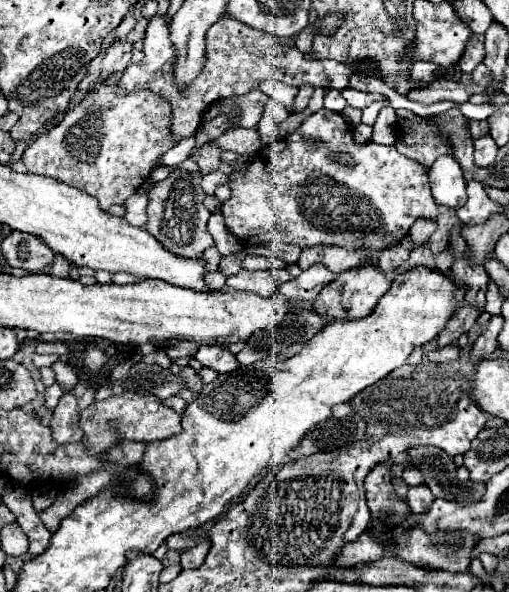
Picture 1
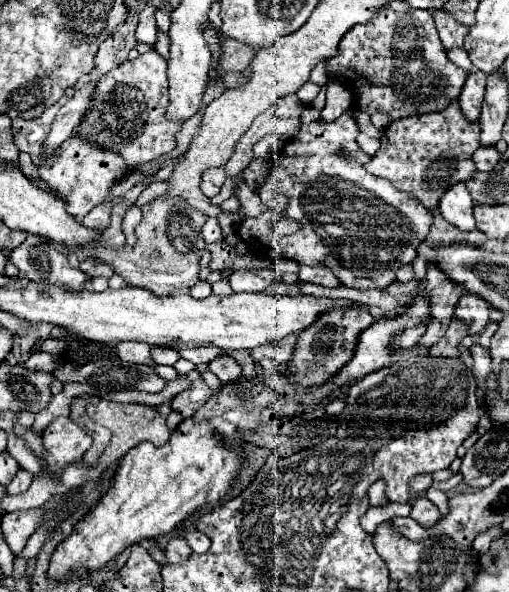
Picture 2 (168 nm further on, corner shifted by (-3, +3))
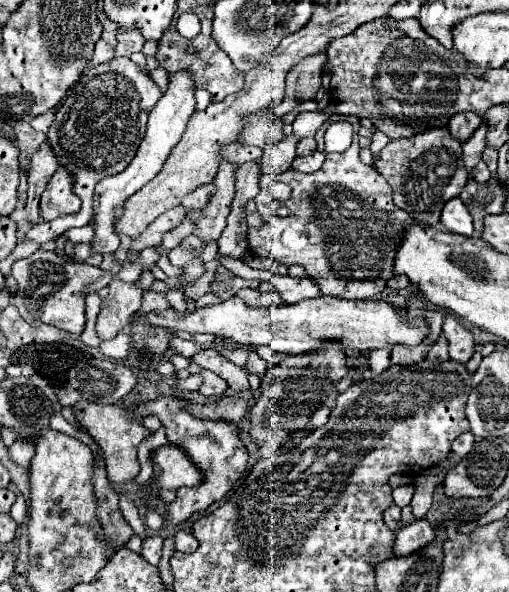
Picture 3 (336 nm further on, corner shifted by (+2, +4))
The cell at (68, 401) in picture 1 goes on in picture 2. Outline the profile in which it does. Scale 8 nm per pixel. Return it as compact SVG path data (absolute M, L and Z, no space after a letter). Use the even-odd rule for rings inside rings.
M71 418L53 420L43 432L43 448L47 466L59 474L63 466L77 462L83 458L87 448L91 446L91 436L83 432Z

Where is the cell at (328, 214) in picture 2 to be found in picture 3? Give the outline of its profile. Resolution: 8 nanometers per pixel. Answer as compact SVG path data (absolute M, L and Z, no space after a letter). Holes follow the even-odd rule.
M332 115L332 123L344 119L354 127L352 145L344 153L326 153L324 133L330 125L326 121L316 133L318 151L326 155L322 169L312 175L302 175L292 169L278 175L276 181L282 181L292 189L292 195L286 201L290 215L278 217L272 207L274 203L258 203L258 211L266 223L260 229L250 229L248 241L252 253L260 257L276 259L288 267L304 267L308 277L316 279L322 295L372 299L384 291L386 281L392 277L396 247L400 245L404 227L414 221L392 203L392 187L388 181L380 177L374 167L368 167L358 159L360 119L354 115ZM364 281L370 281L370 287L362 287Z

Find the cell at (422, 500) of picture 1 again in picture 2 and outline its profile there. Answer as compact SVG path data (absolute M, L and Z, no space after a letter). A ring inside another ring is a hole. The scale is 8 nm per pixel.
M419 496L415 502L413 502L413 508L411 508L411 516L423 524L423 526L431 526L435 524L441 514L439 514L439 508L427 498L427 496Z

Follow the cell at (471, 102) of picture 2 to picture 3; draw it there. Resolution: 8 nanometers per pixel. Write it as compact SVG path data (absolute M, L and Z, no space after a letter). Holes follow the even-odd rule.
M458 113L450 119L448 129L452 131L454 139L460 139L460 143L468 141L472 137L472 133L476 131L476 127L480 127L482 119L476 113Z

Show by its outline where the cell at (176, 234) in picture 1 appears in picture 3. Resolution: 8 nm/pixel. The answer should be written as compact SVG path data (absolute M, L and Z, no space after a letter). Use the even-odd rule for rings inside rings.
M114 279L108 285L110 293L102 301L102 309L98 313L96 321L96 333L102 341L114 339L124 325L128 325L130 317L140 309L142 289L136 289L134 283L124 283L120 279Z

